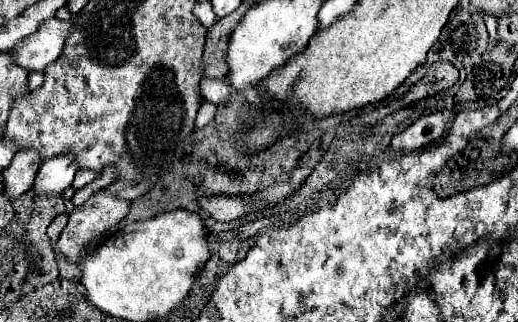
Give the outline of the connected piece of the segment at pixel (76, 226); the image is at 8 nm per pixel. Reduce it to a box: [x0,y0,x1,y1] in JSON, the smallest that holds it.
[52,190,130,256]

